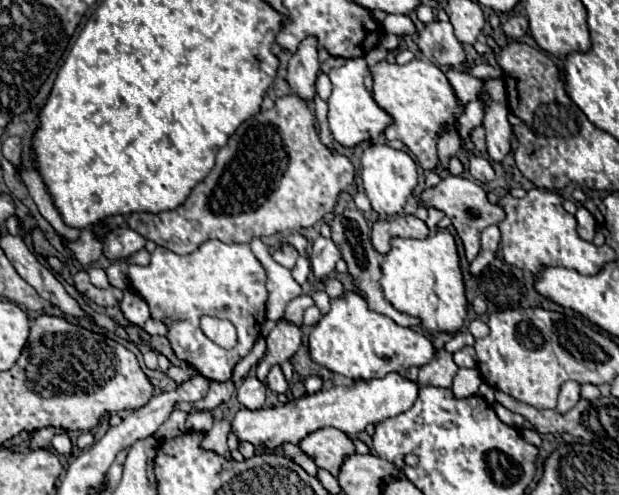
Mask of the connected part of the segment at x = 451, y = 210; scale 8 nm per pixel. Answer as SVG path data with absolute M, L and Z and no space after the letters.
M446 176L446 178L442 178L442 182L436 188L424 190L422 202L426 206L434 206L434 208L442 210L452 220L458 236L464 242L468 262L472 262L476 258L478 250L480 250L480 234L482 234L482 230L492 226L492 224L500 224L506 218L506 212L498 204L492 204L488 200L486 192L478 184L474 184L474 182L470 182L470 180L462 178L462 176Z

